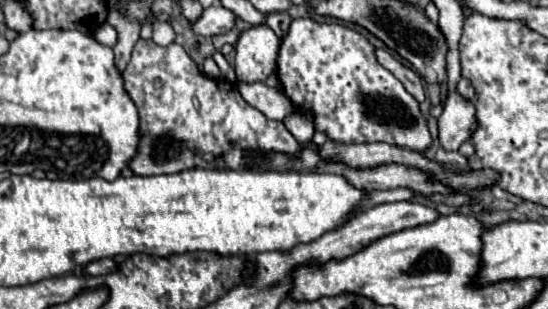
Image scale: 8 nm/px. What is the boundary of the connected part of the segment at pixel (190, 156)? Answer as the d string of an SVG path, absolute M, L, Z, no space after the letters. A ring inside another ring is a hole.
M139 39L123 73L125 89L139 109L141 143L129 169L135 175L179 173L185 169L245 169L251 165L247 153L275 151L297 155L301 145L281 121L267 119L251 107L235 83L207 79L197 63L177 43L167 47L151 39ZM155 81L161 81L159 87Z

